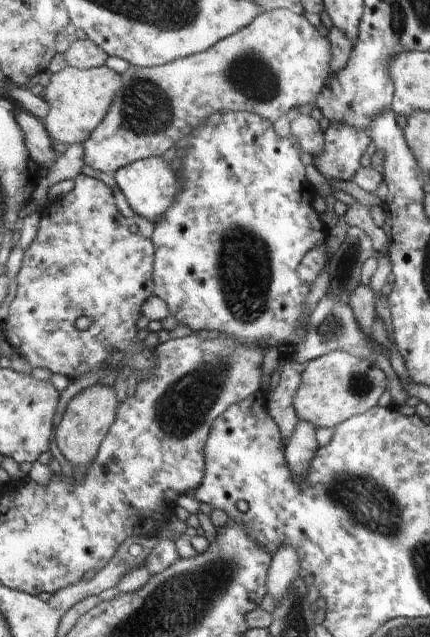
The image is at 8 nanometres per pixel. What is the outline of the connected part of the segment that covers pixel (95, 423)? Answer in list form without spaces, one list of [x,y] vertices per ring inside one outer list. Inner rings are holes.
[[[94,384],[82,389],[68,403],[59,425],[54,428],[56,445],[72,466],[88,467],[98,453],[104,436],[117,413],[116,392],[112,386]]]

